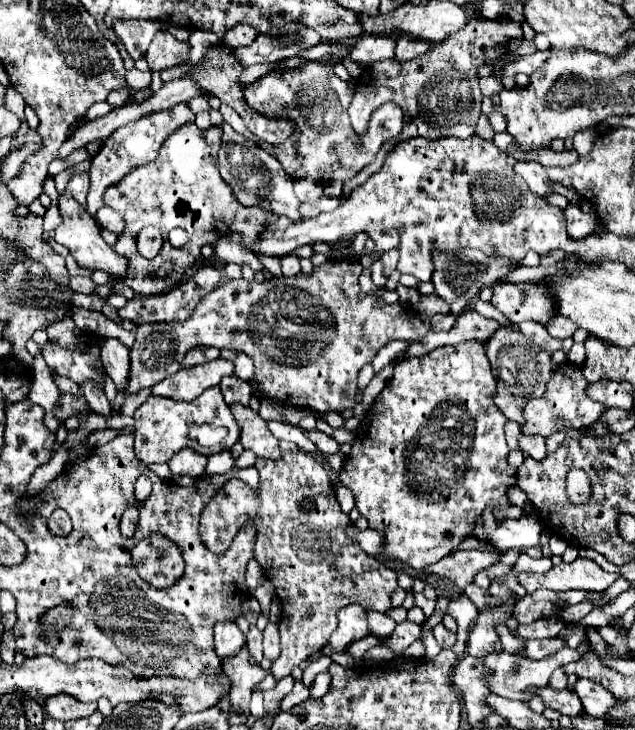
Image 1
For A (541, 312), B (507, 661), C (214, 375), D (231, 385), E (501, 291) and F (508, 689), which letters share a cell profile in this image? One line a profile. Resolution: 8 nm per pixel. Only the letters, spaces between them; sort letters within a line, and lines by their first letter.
A E
B F
C
D

